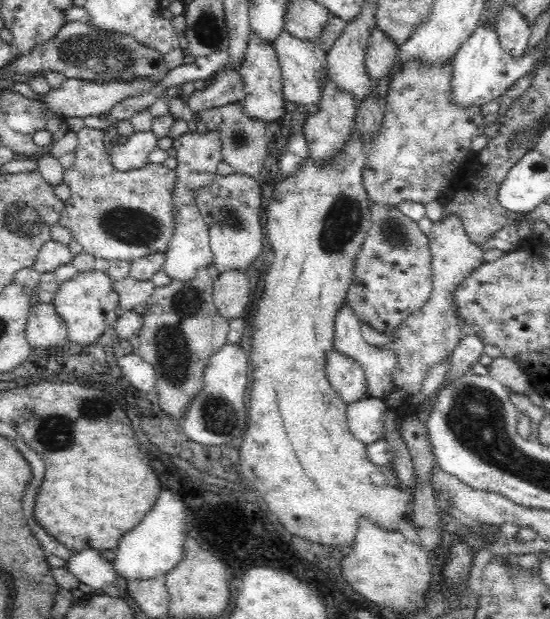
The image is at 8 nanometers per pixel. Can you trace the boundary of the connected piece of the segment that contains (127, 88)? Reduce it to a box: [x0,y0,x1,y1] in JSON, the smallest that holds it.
[42,78,158,118]

